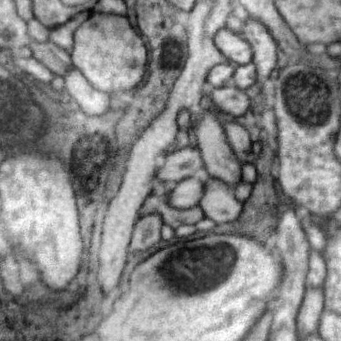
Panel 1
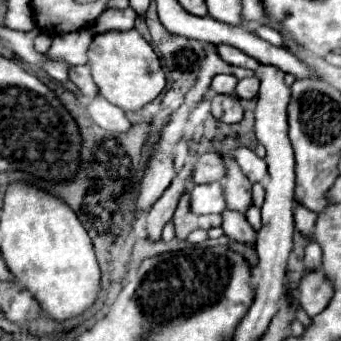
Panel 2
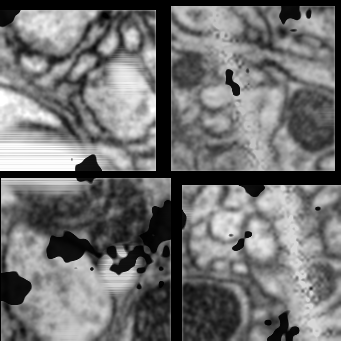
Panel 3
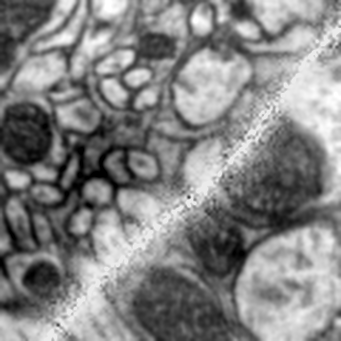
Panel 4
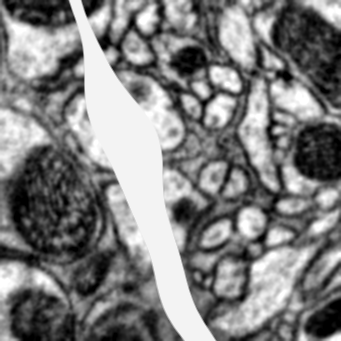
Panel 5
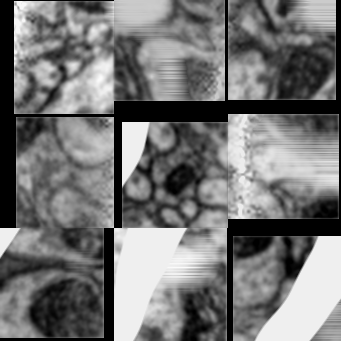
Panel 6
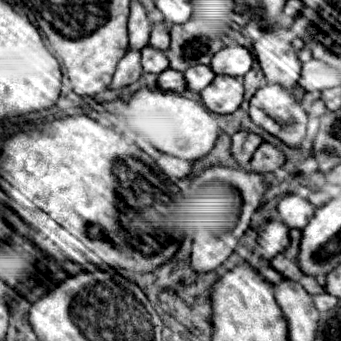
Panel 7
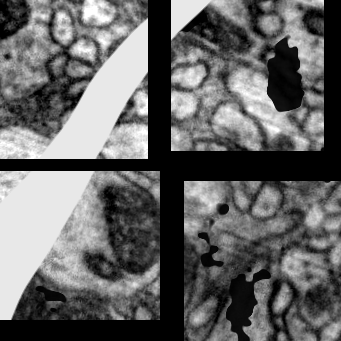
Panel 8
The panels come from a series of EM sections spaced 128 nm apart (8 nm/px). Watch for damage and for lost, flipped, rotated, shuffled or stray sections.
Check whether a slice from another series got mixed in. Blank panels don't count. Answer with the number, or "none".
none

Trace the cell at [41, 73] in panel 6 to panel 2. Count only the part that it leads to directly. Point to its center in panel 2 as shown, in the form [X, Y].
[256, 169]

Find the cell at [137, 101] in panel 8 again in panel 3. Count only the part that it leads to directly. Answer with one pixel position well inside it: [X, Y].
[215, 97]

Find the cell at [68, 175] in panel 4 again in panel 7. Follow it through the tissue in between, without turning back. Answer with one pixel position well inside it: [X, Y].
[271, 108]

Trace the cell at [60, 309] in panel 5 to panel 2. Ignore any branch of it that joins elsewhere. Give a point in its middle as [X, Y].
[47, 251]

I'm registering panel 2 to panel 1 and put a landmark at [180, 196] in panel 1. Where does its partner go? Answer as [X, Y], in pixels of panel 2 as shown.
[185, 201]

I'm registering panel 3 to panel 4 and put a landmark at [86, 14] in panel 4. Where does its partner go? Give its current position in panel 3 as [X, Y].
[245, 10]

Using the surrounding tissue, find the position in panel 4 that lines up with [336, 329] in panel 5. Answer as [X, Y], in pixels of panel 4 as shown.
[11, 315]

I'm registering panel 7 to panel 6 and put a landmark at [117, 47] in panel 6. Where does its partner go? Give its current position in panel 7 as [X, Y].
[160, 172]

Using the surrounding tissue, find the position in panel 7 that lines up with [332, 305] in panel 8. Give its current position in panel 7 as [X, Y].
[337, 258]

